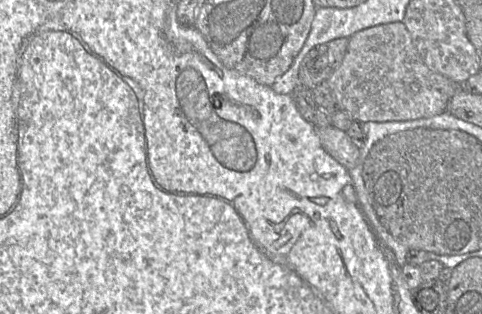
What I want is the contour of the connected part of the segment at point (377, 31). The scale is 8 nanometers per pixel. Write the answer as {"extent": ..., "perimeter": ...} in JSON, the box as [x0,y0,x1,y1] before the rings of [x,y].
{"extent":[327,22,463,124],"perimeter":[[[403,22],[376,25],[361,30],[350,36],[345,57],[339,67],[332,71],[332,74],[327,80],[327,84],[334,92],[337,101],[341,106],[341,110],[346,111],[348,114],[350,114],[354,121],[361,124],[367,122],[408,121],[436,116],[446,111],[450,99],[455,95],[457,91],[459,91],[460,88],[463,88],[463,85],[458,84],[446,76],[433,71],[426,65],[418,52],[410,32]]]}

